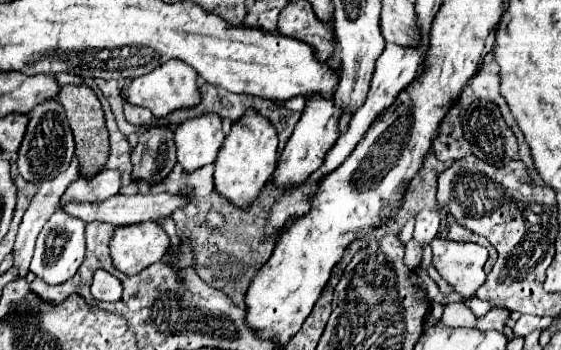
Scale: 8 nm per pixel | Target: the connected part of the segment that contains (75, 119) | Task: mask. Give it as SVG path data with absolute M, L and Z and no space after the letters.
M63 85L57 93L57 99L65 107L69 127L73 129L75 137L75 153L81 161L81 173L83 175L95 175L103 169L109 153L109 139L107 139L107 127L105 127L105 115L101 109L101 103L95 95L95 91L87 85Z

